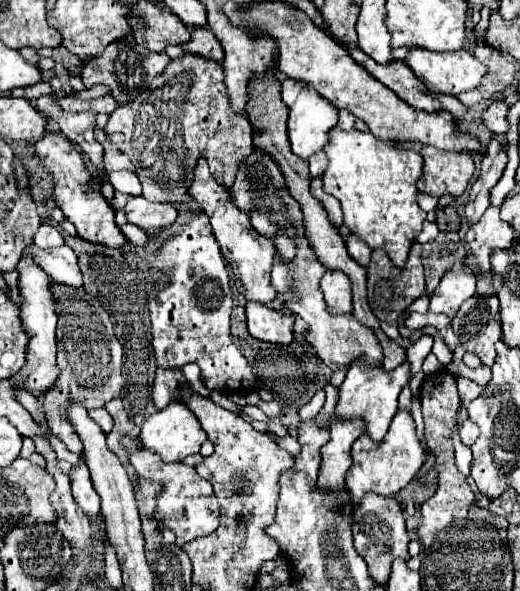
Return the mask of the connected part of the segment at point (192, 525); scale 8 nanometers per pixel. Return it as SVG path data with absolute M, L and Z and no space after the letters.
M128 435L122 437L122 443L128 451L128 459L130 459L130 465L134 467L136 475L146 479L146 481L154 481L154 483L162 485L162 493L158 493L158 497L156 497L158 507L156 507L154 519L158 521L160 531L172 529L176 533L178 547L182 547L184 543L188 543L196 537L208 535L218 527L218 515L220 515L218 499L214 497L212 485L206 483L196 473L194 467L190 467L186 463L162 463L162 461L158 461L160 459L158 455L148 453L144 449L138 449L136 441L130 439Z

